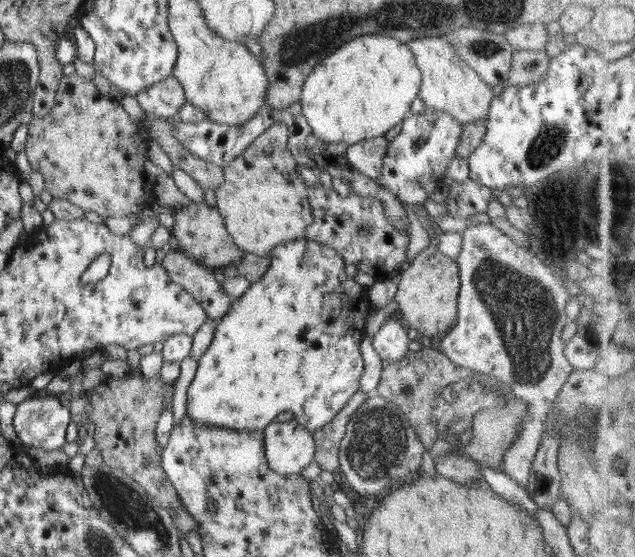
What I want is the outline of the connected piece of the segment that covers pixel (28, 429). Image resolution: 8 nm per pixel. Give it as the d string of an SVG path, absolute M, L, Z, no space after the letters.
M58 397L29 398L17 405L13 419L14 431L19 441L28 447L43 450L70 449L73 445L67 428L71 424L71 415L71 410L62 406Z

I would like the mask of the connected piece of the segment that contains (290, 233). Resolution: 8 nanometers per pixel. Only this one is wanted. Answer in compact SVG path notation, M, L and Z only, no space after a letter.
M282 122L269 126L232 163L223 166L224 183L216 190L216 208L232 240L246 253L268 256L278 244L304 239L306 227L312 224L313 212L307 186L288 148L288 135L288 126Z

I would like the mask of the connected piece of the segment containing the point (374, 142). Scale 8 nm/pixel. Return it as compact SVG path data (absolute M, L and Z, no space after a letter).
M382 135L349 145L346 150L349 164L354 170L359 170L377 181L376 178L380 176L380 170L383 167L388 143L386 137Z

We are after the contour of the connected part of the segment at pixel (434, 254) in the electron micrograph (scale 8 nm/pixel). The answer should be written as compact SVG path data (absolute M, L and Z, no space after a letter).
M434 246L426 247L413 262L401 272L395 300L407 328L420 332L419 339L428 343L432 336L448 332L457 317L457 298L460 290L459 266Z

